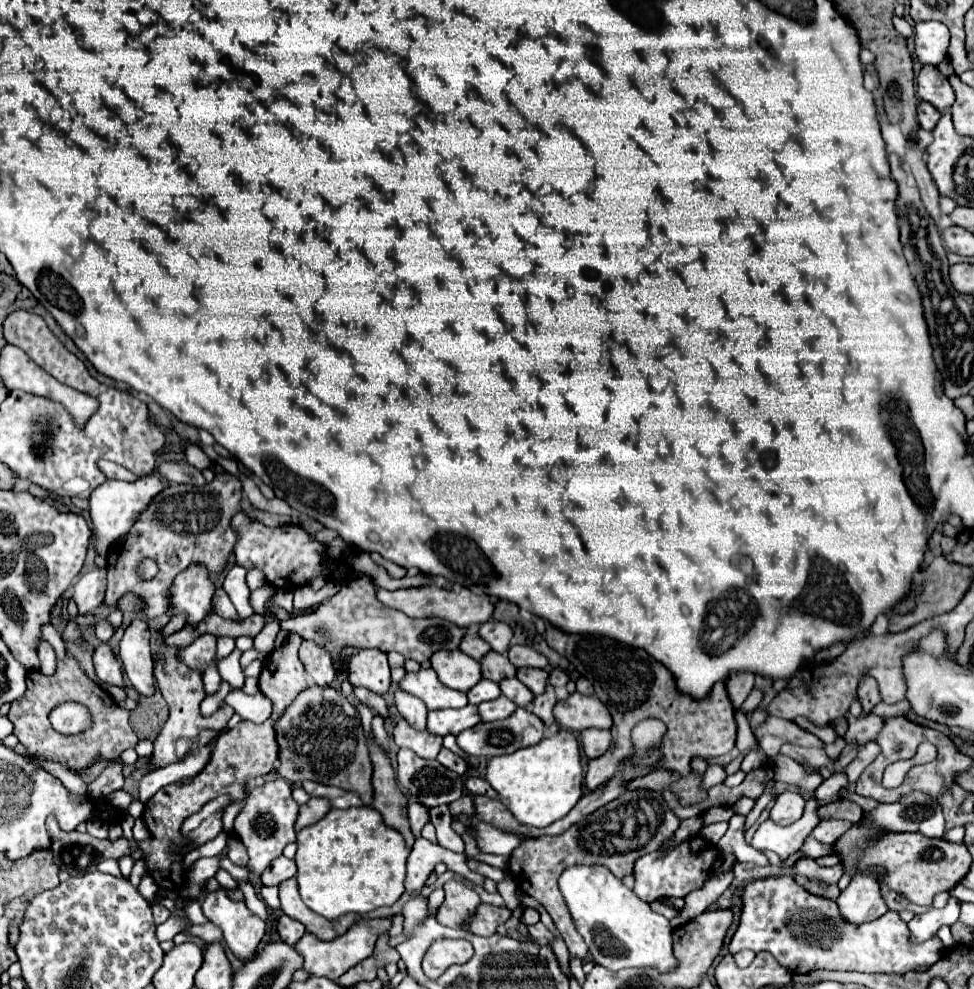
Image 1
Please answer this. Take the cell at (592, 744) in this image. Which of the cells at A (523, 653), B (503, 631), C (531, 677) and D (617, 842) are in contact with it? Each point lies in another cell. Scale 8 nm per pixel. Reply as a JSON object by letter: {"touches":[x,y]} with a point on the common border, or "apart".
{"A":"apart","B":"apart","C":"apart","D":"apart"}

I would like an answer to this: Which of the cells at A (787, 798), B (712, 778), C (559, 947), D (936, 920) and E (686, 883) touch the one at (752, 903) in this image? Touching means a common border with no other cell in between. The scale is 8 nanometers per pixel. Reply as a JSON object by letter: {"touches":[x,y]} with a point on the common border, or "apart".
{"A":"apart","B":"apart","C":"apart","D":{"touches":[915,942]},"E":"apart"}

